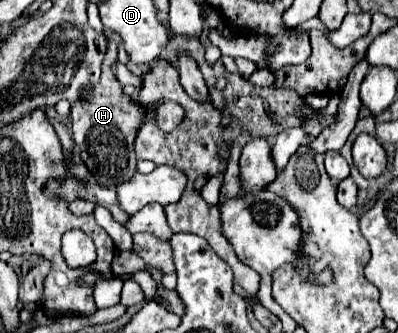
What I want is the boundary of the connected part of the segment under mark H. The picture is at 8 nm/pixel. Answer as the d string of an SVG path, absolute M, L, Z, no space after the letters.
M108 43L108 51L102 63L102 77L96 87L92 87L92 95L84 95L84 99L76 101L70 109L72 119L72 135L78 147L78 153L96 183L106 187L116 187L128 181L130 175L136 173L136 157L134 157L134 137L136 129L142 123L142 109L132 103L130 97L122 93L120 83L114 77L114 61L116 61L116 43Z

